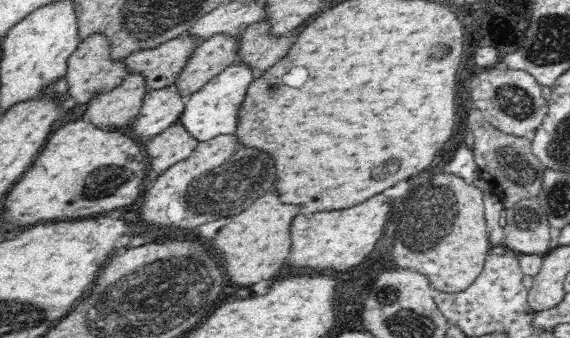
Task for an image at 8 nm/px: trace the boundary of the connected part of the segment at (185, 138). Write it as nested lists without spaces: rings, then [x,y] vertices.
[[[181,119],[149,137],[147,153],[151,155],[152,173],[159,175],[175,162],[187,159],[199,142],[199,138],[189,132]]]

